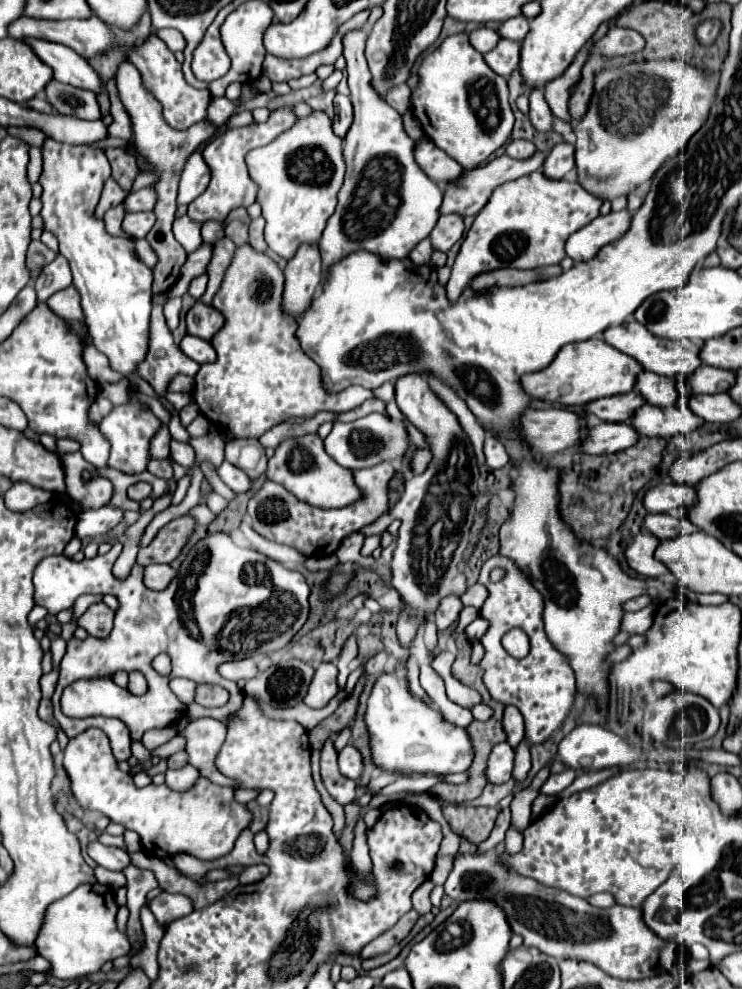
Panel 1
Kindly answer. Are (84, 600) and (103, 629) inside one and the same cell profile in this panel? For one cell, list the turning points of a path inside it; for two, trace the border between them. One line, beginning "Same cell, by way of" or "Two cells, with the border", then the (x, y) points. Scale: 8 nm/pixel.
Two cells, with the border (75, 621), (92, 604), (102, 602)

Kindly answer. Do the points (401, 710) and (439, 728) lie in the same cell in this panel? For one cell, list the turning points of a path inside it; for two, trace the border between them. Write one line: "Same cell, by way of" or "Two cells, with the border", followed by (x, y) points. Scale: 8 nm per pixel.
Same cell, by way of (419, 718)

